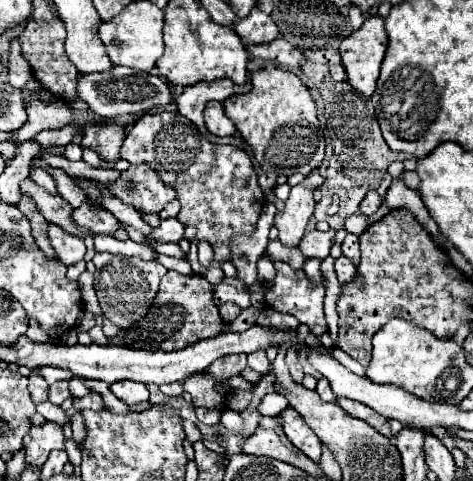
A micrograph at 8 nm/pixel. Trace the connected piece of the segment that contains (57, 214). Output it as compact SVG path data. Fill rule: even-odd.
M30 178L20 184L20 190L26 192L26 194L36 202L38 212L40 212L48 222L54 222L54 224L58 224L60 228L64 228L68 234L74 234L74 236L80 236L80 238L84 238L86 234L90 234L90 230L86 230L86 228L74 228L74 220L70 220L70 210L72 210L72 206L70 206L62 196L52 196L52 194L48 194L48 192L42 190L38 184L34 184Z

